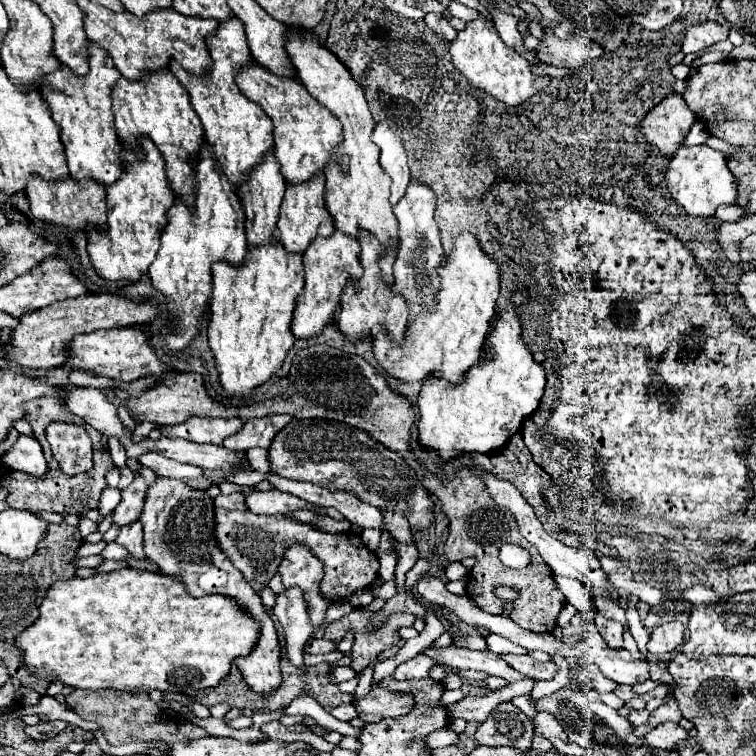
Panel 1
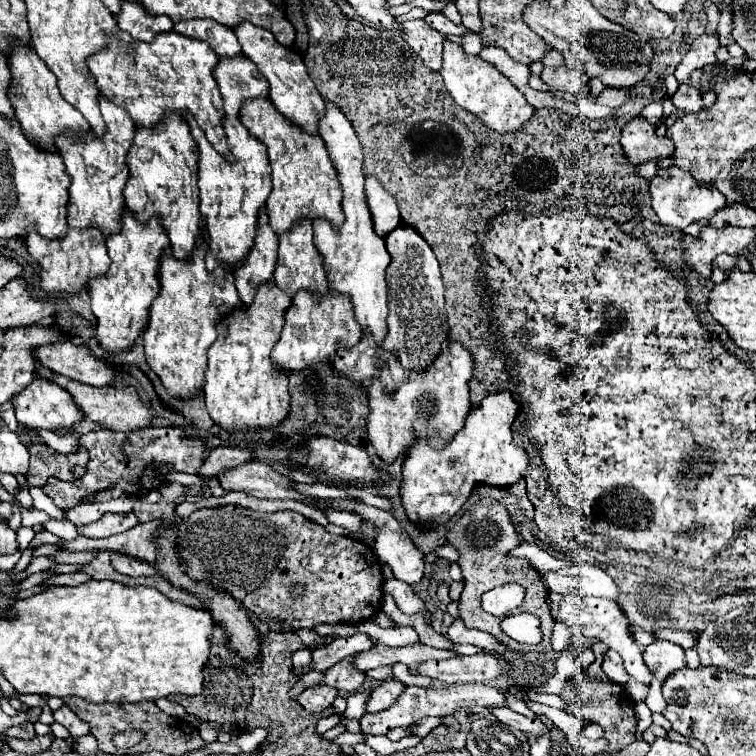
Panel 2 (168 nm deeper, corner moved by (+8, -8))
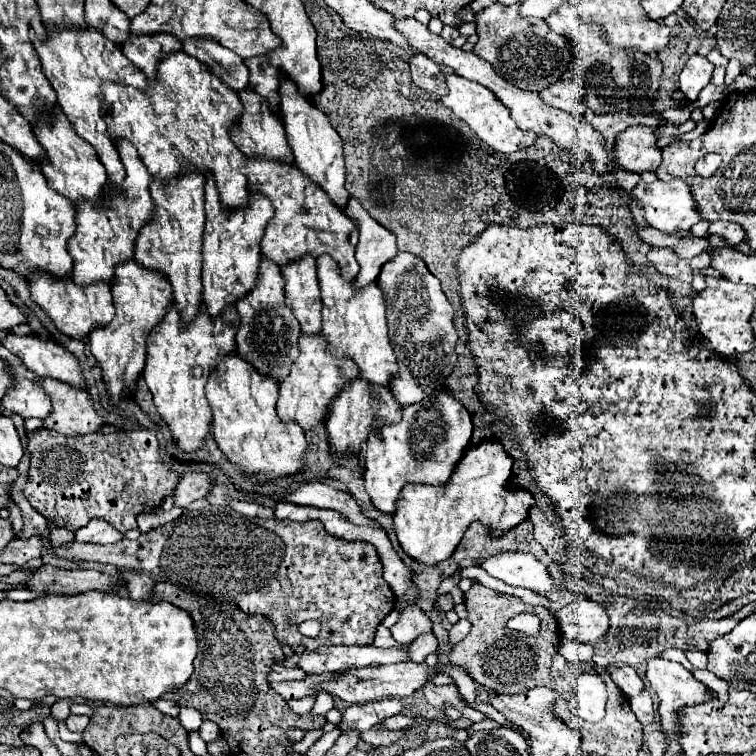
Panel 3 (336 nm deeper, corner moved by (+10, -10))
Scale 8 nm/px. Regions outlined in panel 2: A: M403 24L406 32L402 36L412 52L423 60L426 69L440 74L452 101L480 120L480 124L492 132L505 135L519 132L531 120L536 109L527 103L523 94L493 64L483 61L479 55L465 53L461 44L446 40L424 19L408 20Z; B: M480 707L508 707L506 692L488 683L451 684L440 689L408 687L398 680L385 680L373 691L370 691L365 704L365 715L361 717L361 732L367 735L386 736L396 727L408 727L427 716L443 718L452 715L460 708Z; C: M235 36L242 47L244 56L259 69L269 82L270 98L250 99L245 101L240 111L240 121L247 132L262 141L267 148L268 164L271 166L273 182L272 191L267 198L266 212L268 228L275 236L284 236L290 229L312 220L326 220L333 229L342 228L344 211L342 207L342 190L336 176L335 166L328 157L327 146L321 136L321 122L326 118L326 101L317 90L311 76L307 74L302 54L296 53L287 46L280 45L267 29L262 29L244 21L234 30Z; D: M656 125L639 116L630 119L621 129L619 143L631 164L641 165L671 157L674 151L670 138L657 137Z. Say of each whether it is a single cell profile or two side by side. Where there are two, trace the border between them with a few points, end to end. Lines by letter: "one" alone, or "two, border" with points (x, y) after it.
A: two, border (446, 40), (442, 45), (442, 60), (438, 71)
B: two, border (404, 686), (396, 700), (388, 708), (379, 712), (366, 712)
C: two, border (270, 98), (269, 100), (276, 110), (288, 122), (309, 135), (320, 135)
D: one

